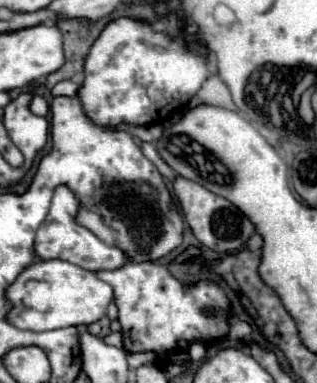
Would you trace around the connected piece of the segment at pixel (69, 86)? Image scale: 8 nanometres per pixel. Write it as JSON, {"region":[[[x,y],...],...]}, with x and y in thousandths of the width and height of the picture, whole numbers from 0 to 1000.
{"region":[[[186,211],[167,232],[161,232],[161,248],[167,253],[180,253],[180,248],[205,248],[205,253],[237,253],[243,248],[243,238],[249,238],[249,217],[237,217],[237,211]]]}

